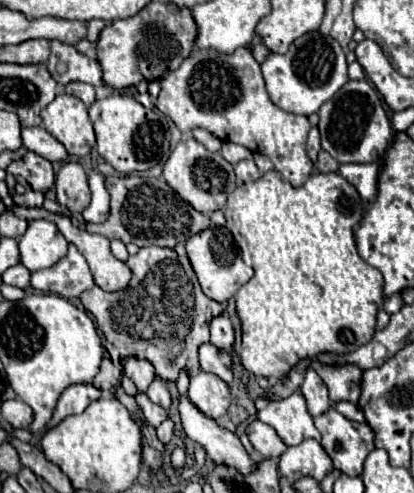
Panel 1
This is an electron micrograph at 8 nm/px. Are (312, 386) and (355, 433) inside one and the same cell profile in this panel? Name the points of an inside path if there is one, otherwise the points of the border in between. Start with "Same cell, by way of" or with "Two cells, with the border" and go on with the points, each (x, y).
Two cells, with the border (313, 417), (321, 416), (322, 414), (324, 414), (324, 412), (326, 412), (326, 410), (328, 410), (328, 408), (331, 408), (332, 406)

